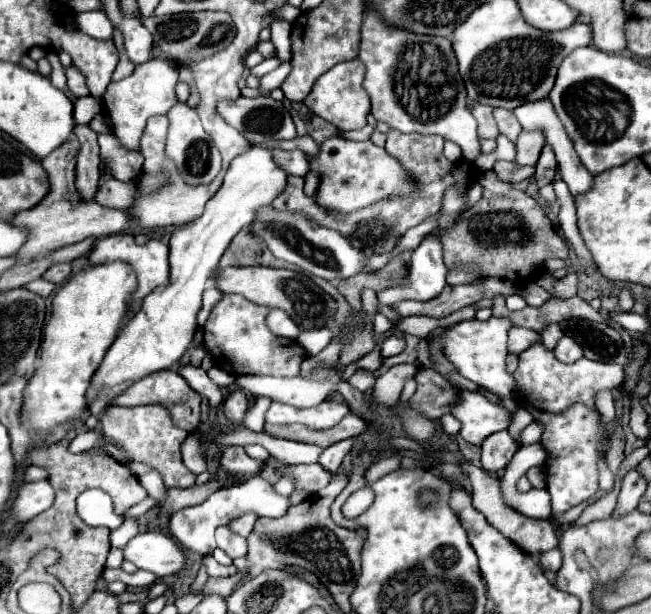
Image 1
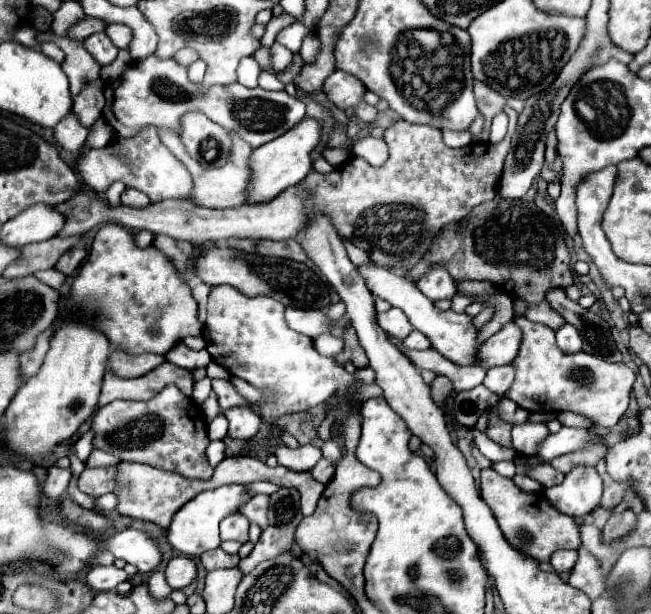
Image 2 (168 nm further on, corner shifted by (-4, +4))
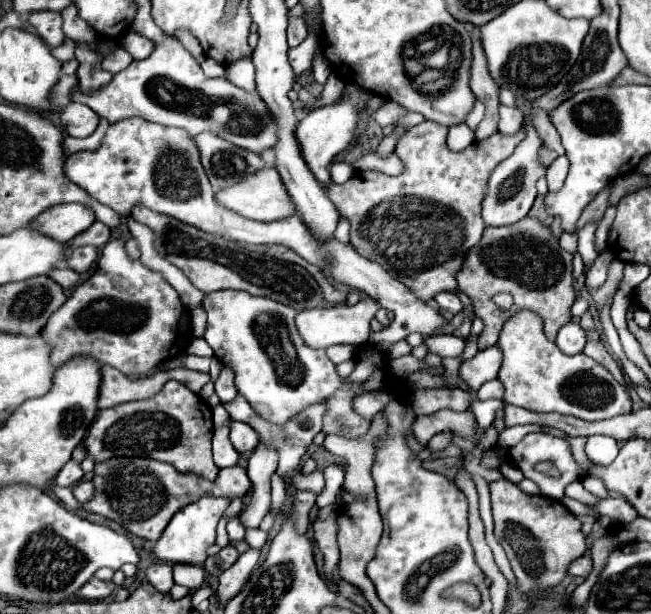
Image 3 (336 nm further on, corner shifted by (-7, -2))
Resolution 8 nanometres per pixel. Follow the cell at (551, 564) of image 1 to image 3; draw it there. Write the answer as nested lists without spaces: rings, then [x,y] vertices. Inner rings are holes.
[[[581,556],[581,558],[577,558],[575,562],[569,564],[567,574],[571,574],[571,576],[583,576],[585,578],[589,574],[589,570],[591,570],[591,558],[589,556]]]

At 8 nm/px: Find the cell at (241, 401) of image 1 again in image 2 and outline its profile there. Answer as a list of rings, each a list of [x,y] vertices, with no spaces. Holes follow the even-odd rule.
[[[230,408],[224,414],[230,422],[230,428],[228,428],[230,438],[250,440],[260,428],[260,416],[252,408]]]

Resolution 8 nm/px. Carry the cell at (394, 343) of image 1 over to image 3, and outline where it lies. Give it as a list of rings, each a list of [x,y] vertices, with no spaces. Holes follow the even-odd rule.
[[[453,334],[451,336],[429,336],[423,340],[423,344],[427,346],[431,354],[439,354],[441,358],[459,356],[465,348],[465,342]]]

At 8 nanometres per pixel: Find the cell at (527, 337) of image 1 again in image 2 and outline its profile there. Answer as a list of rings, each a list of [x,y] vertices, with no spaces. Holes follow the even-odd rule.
[[[514,322],[506,324],[500,332],[496,332],[492,338],[488,338],[486,342],[480,344],[478,366],[488,370],[494,366],[510,364],[510,360],[514,360],[518,354],[520,340],[522,340],[520,328]]]

